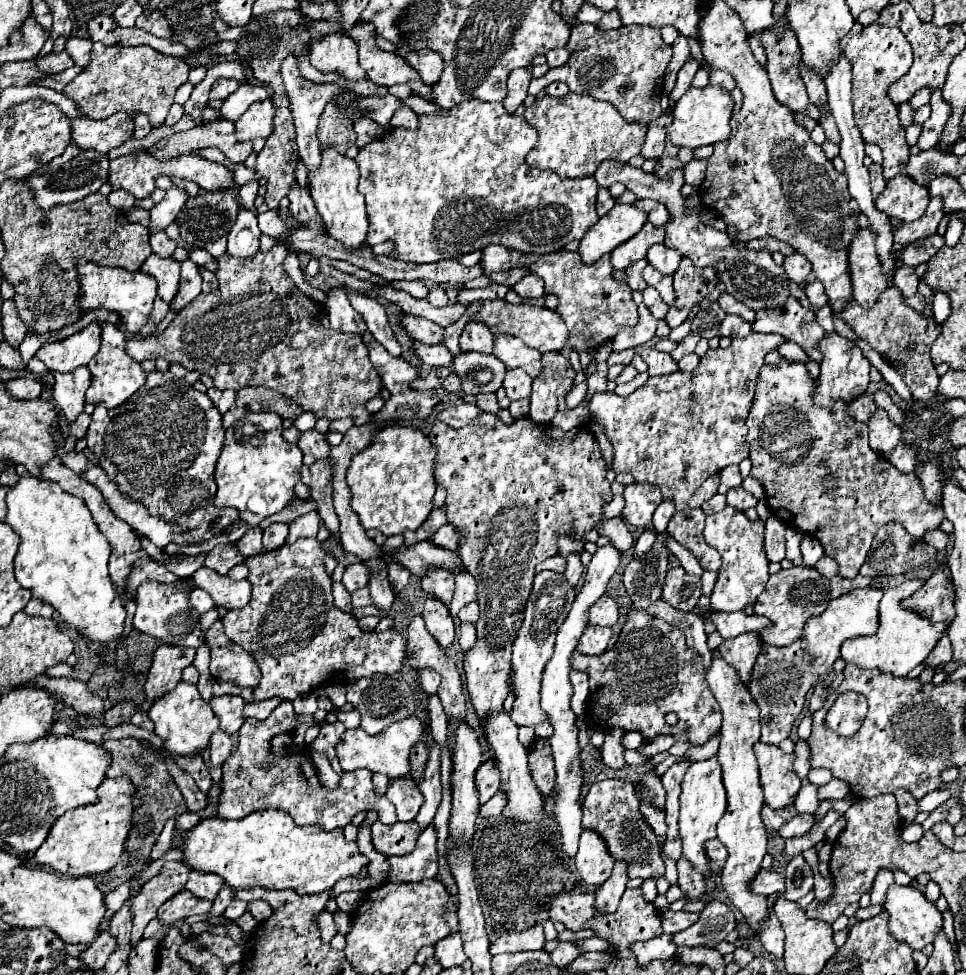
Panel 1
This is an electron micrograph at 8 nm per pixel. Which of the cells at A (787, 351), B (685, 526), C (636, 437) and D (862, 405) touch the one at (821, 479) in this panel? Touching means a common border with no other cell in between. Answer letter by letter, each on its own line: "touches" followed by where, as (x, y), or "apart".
A: touches (794, 361)
B: apart
C: touches (750, 411)
D: touches (852, 417)

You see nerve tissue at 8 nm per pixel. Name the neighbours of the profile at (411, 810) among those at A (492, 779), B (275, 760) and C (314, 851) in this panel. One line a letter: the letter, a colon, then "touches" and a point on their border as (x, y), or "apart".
A: apart
B: touches (392, 805)
C: apart

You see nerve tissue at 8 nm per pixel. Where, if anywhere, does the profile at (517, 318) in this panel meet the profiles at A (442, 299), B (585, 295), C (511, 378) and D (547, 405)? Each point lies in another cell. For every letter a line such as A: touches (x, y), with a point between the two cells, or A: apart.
A: apart
B: touches (566, 328)
C: apart
D: touches (550, 351)

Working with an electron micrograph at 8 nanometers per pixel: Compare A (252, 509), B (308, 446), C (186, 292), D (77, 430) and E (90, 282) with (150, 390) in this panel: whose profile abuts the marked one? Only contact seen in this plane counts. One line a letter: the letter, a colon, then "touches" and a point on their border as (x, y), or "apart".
A: touches (215, 484)
B: apart
C: apart
D: touches (88, 427)
E: apart

